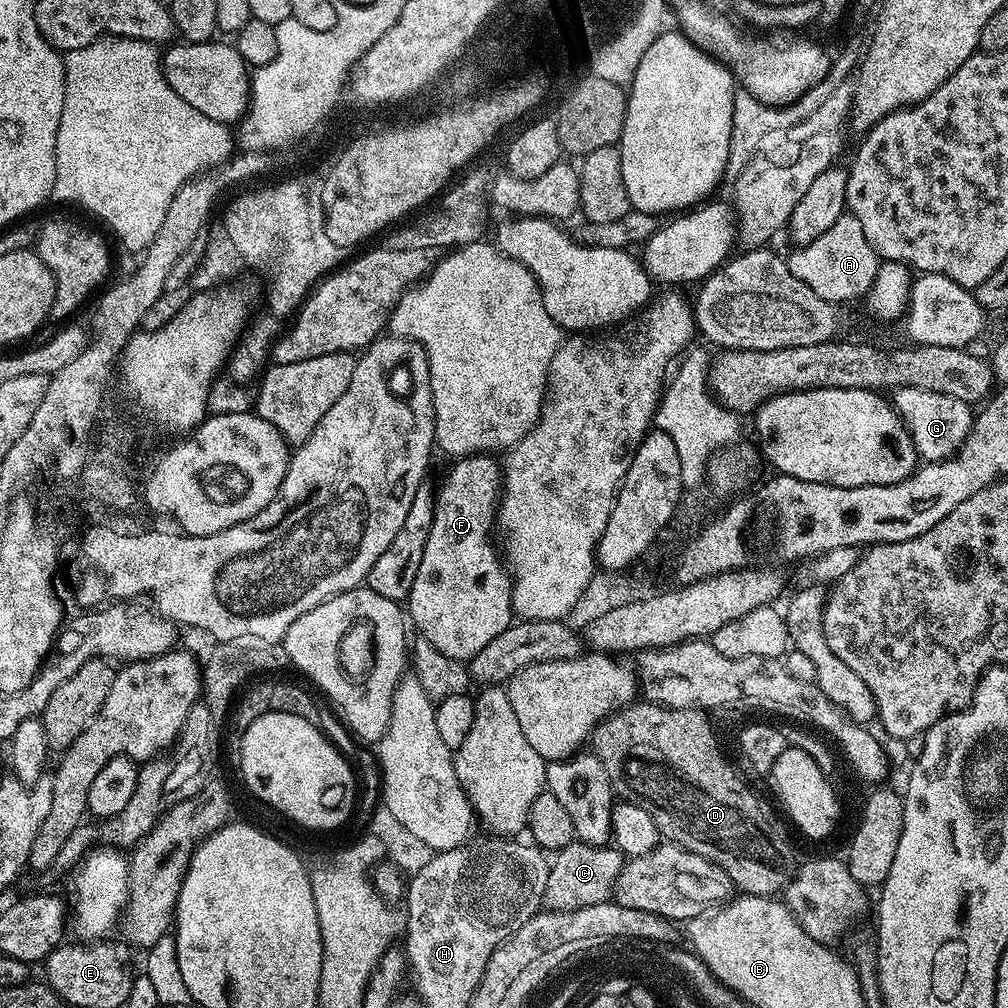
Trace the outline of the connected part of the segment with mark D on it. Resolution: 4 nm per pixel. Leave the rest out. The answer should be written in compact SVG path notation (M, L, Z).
M633 702L607 716L592 731L590 748L602 766L606 766L615 795L621 801L646 810L646 814L654 818L654 826L658 826L665 841L694 854L702 854L702 858L714 866L722 866L741 893L750 896L783 893L798 867L798 859L792 853L792 840L784 829L785 821L780 821L772 813L771 806L756 797L755 790L724 757L708 716L709 713L700 708L676 709L649 702Z

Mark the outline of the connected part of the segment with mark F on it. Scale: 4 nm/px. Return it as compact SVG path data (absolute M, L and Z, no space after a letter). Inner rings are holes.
M477 454L474 456L459 457L459 459L457 459L455 461L455 463L453 463L456 465L454 465L453 468L450 469L449 472L445 474L444 481L441 482L440 488L439 488L439 484L438 484L438 487L435 489L436 501L434 502L434 526L430 526L430 538L426 538L426 551L424 553L422 553L422 562L418 566L418 574L414 578L414 586L410 590L410 594L408 595L408 599L406 601L406 616L407 616L407 619L410 621L411 627L413 624L413 626L416 627L418 631L420 631L417 633L419 633L419 635L426 642L430 642L430 646L436 647L437 650L442 650L442 654L446 654L446 658L450 661L453 661L453 662L459 662L459 660L463 660L463 662L470 661L472 659L472 657L474 657L476 654L478 654L478 652L480 650L482 650L482 648L484 646L489 645L489 643L491 641L493 641L493 639L495 637L497 637L498 634L501 634L502 631L509 628L509 625L512 624L513 620L514 620L514 613L512 611L512 605L510 603L510 596L509 596L509 593L507 591L505 591L505 590L511 589L512 577L511 577L511 575L510 575L510 573L506 567L505 561L502 559L501 553L498 551L497 545L496 545L496 548L494 545L492 545L491 532L492 532L492 528L493 528L493 532L494 532L494 525L497 523L496 510L498 507L498 501L499 501L500 494L502 491L502 468L501 468L501 465L498 463L498 460L497 460L497 464L496 464L496 460L495 460L496 458L497 457L495 455L492 455L492 454Z

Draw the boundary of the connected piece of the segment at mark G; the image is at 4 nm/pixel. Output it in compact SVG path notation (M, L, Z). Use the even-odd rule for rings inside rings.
M898 388L891 393L890 403L908 425L917 457L928 462L948 459L964 443L972 429L973 409L966 402L946 394L934 394L930 390L917 388Z

